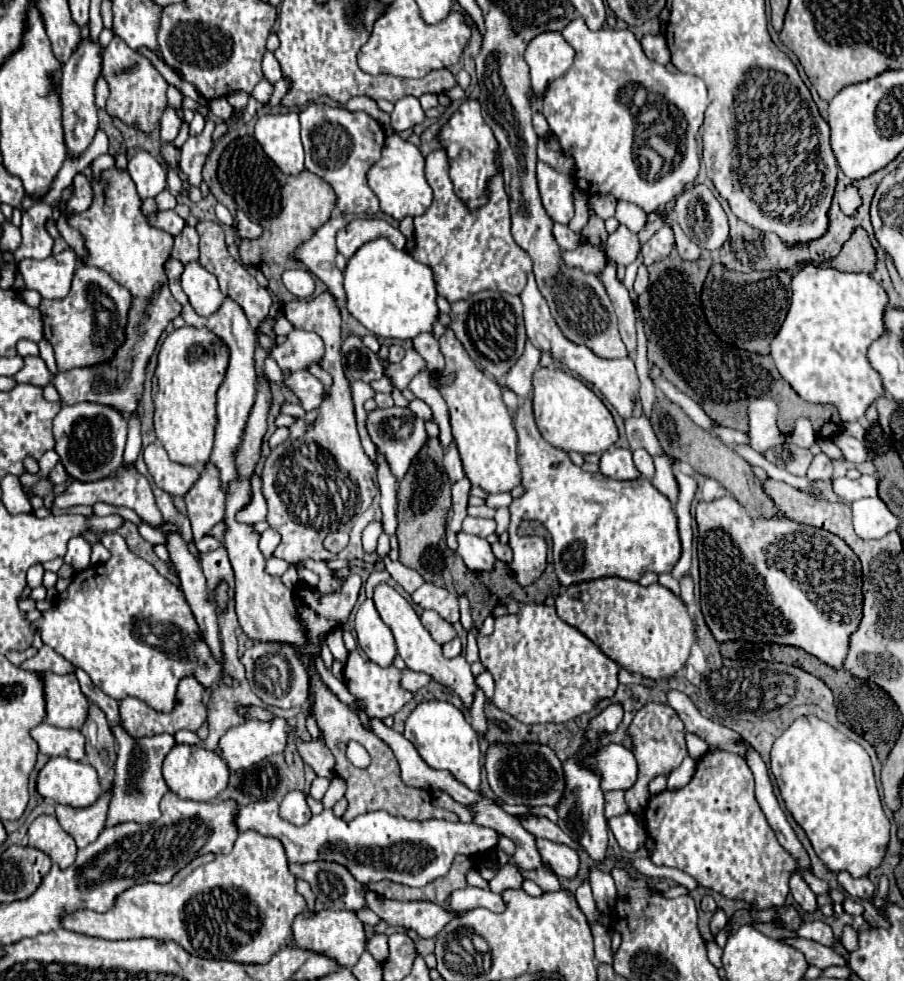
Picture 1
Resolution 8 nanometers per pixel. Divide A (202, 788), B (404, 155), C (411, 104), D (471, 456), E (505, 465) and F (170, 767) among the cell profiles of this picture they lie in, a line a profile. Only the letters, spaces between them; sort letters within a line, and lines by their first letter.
A F
B
C
D E

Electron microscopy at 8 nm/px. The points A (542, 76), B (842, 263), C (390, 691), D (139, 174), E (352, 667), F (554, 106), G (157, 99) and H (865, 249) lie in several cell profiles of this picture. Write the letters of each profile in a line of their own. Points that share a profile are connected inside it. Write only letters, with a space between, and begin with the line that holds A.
A
B H
C E
D
F
G

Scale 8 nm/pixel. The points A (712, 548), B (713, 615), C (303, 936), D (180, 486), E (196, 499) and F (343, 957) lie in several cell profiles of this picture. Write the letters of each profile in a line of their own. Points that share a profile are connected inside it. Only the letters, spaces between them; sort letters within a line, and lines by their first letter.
A B
C F
D
E

